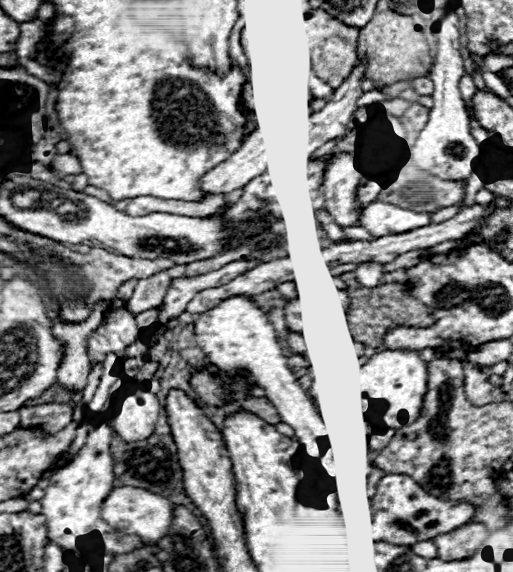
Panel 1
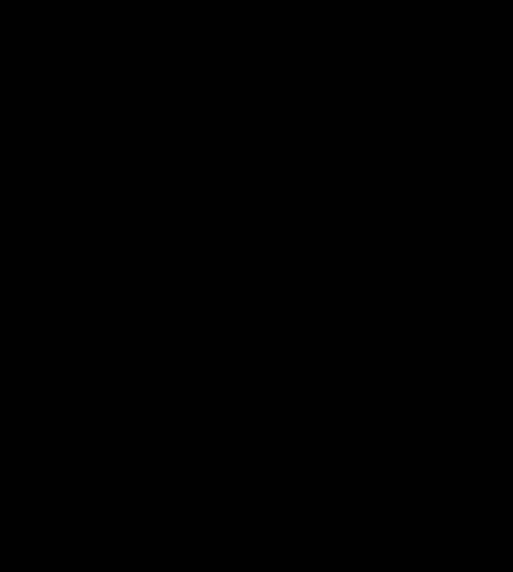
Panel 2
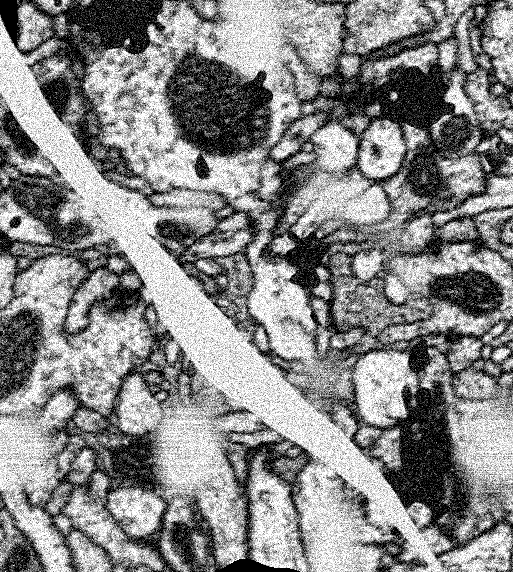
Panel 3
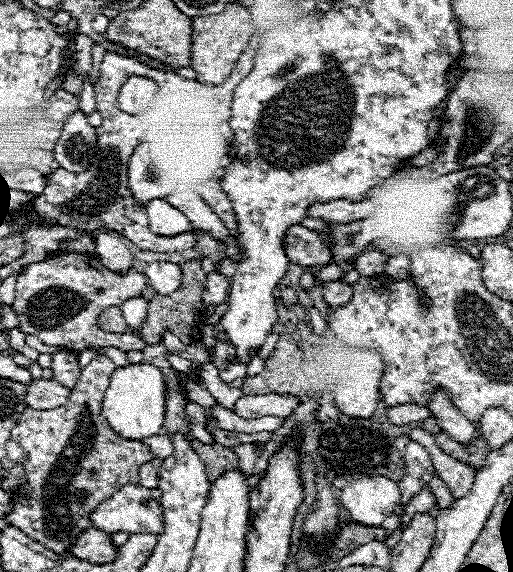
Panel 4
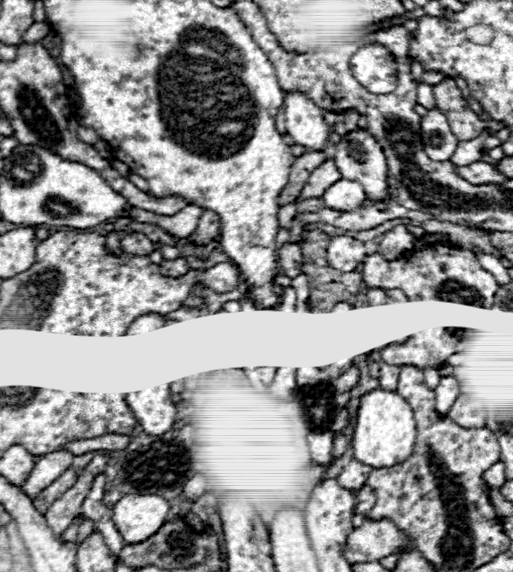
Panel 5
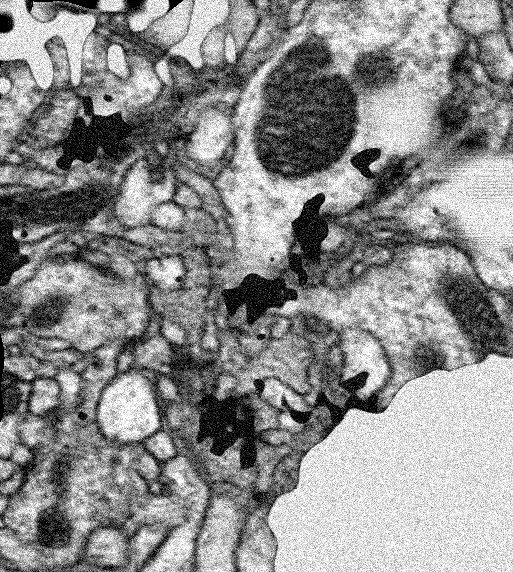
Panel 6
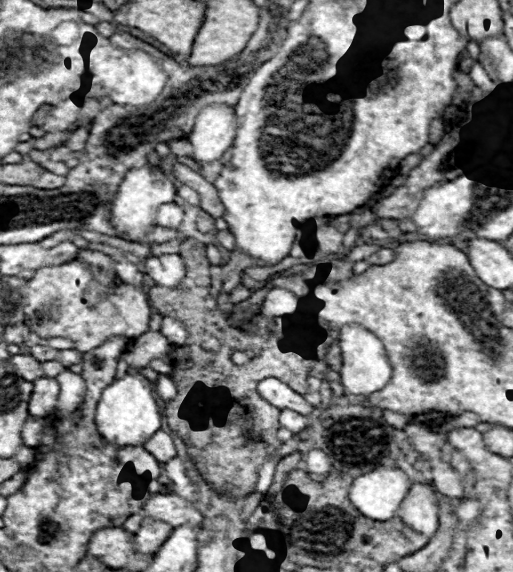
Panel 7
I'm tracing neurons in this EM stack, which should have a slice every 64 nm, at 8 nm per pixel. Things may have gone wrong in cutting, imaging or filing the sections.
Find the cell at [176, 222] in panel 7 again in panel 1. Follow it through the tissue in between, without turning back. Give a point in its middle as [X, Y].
[382, 219]

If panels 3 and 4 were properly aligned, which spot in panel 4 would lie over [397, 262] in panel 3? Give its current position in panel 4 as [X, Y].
[131, 275]

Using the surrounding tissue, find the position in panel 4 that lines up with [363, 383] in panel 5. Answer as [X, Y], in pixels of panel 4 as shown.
[150, 360]

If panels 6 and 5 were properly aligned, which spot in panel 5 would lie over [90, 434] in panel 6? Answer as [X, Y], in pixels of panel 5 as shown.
[423, 456]

